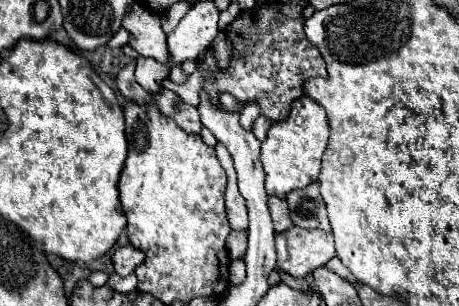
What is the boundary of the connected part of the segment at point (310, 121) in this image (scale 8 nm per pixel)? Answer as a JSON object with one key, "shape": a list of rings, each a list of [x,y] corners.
{"shape":[[[309,97],[293,101],[289,117],[281,123],[273,123],[267,133],[267,139],[261,143],[261,163],[265,169],[267,193],[285,199],[291,191],[303,189],[309,183],[317,181],[323,149],[327,147],[327,137],[329,123],[325,109]]]}

